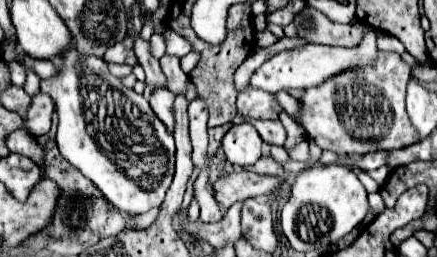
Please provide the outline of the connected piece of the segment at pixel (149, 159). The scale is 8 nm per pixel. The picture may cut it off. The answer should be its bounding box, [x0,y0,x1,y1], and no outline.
[41,45,175,215]

